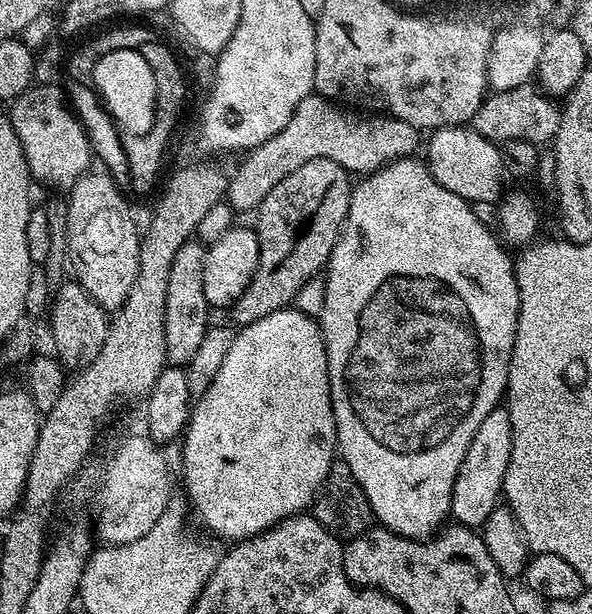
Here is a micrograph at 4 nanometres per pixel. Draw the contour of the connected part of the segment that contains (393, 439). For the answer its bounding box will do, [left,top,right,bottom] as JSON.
[319,157,519,541]

